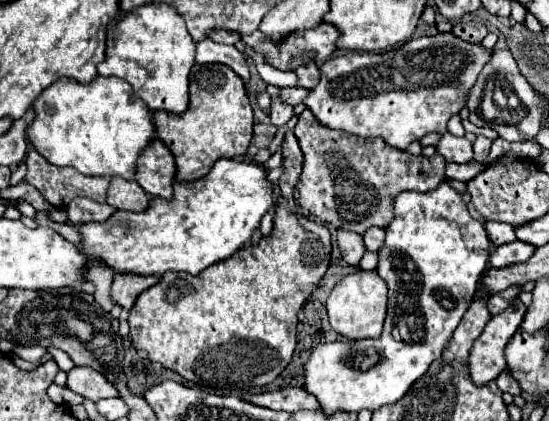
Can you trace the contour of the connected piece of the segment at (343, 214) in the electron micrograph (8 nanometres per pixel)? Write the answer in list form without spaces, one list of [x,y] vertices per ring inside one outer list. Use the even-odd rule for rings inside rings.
[[[304,110],[298,116],[294,134],[296,134],[302,154],[304,154],[302,174],[300,174],[300,180],[296,186],[300,208],[318,216],[324,224],[332,224],[334,228],[350,230],[356,234],[364,234],[372,226],[386,228],[392,220],[394,198],[404,190],[428,192],[428,190],[436,188],[436,174],[444,174],[444,166],[446,166],[446,162],[440,154],[434,154],[432,158],[412,156],[412,154],[406,154],[404,150],[388,146],[380,138],[360,138],[360,136],[348,134],[348,132],[330,130],[330,128],[318,124],[310,110]]]

